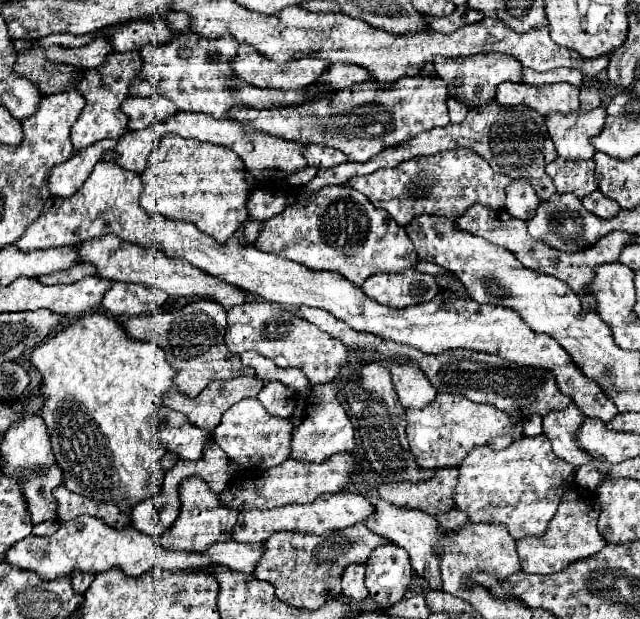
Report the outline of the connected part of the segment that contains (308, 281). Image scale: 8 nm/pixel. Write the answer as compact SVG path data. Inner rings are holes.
M98 162L88 176L88 182L84 182L84 186L72 198L66 198L64 202L50 198L46 202L40 218L30 224L16 246L24 252L30 252L38 248L78 246L86 240L102 238L104 234L116 234L120 240L138 246L162 248L172 260L190 262L192 266L264 300L288 306L324 308L358 332L370 332L386 340L408 344L416 350L422 350L424 354L440 354L452 348L466 348L474 352L498 354L520 366L554 370L560 392L570 396L586 416L596 416L602 422L608 422L616 416L616 406L612 406L612 400L604 394L604 390L600 390L600 386L596 386L596 382L580 372L564 348L552 336L530 330L528 324L524 324L512 308L456 298L456 294L448 294L448 290L438 292L430 302L422 302L410 308L390 308L368 298L358 286L346 278L340 278L340 274L308 270L298 262L260 252L254 244L244 244L244 226L240 226L240 230L236 230L228 242L218 244L188 222L168 220L158 214L146 214L138 204L142 190L140 174L132 174L114 162Z

